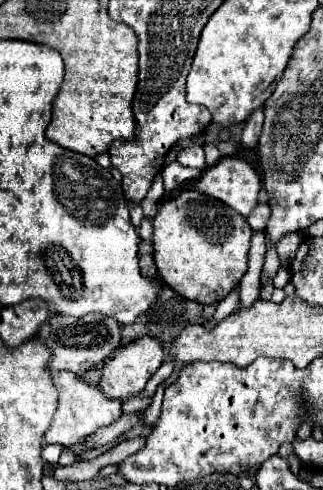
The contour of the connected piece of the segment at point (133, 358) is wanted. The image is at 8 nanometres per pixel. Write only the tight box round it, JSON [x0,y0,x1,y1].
[100,336,164,400]

